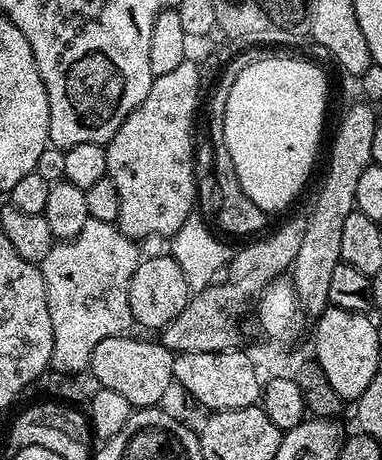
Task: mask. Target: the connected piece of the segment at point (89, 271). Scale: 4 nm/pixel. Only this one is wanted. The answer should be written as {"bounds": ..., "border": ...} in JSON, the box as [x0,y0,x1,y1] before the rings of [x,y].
{"bounds":[40,220,140,375],"border":[[[90,220],[80,227],[80,235],[71,241],[58,241],[51,247],[50,253],[44,256],[40,268],[46,284],[48,315],[52,315],[54,340],[50,356],[51,370],[73,375],[85,374],[90,368],[96,343],[104,343],[104,339],[121,337],[131,332],[130,325],[135,324],[135,319],[128,303],[128,287],[140,260],[138,245],[135,238],[125,237],[115,222]]]}

